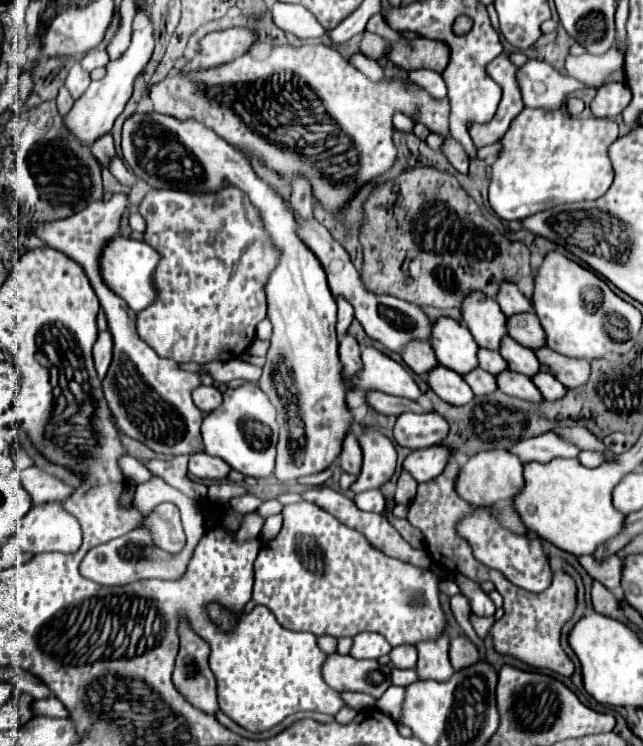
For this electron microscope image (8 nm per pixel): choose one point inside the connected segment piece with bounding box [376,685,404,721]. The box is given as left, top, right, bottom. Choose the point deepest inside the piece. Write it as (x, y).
(391, 700)

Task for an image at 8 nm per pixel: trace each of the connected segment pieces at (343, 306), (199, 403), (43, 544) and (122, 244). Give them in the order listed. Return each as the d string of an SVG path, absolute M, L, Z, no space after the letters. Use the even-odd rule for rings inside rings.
M342 297L336 299L338 303L338 321L336 321L336 333L338 333L338 339L342 339L346 335L346 329L350 327L352 319L354 319L354 311L352 311L352 305L348 301L344 301Z
M196 387L192 391L192 399L196 403L196 407L202 411L202 413L208 413L212 409L216 409L220 403L222 403L222 393L216 389L216 387Z
M54 501L34 505L22 519L16 537L22 551L76 553L82 543L82 529L76 517L62 507L62 501Z
M116 235L104 245L104 249L100 253L100 275L102 275L104 283L120 299L124 299L126 305L132 311L142 311L156 297L156 291L152 287L152 279L150 277L152 277L152 271L156 269L158 261L160 261L160 255L152 247L148 247L144 241L136 241L132 237Z

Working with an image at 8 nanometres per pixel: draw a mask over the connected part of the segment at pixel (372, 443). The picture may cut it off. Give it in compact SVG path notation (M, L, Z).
M364 429L360 447L364 451L364 465L356 483L350 487L354 493L382 487L386 481L390 481L396 469L396 449L392 441L376 429Z

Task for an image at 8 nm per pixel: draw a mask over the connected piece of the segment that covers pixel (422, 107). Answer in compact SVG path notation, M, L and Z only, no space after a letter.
M282 45L274 47L264 59L252 59L246 53L212 69L172 69L160 83L150 87L150 99L156 113L178 119L192 117L204 123L230 145L246 149L264 159L270 169L278 171L288 181L292 181L294 173L306 175L312 183L314 199L320 201L330 213L342 213L344 205L352 199L352 193L356 193L372 177L382 175L392 167L396 159L392 115L396 111L402 111L408 117L418 115L420 123L424 123L430 131L448 137L448 99L436 101L408 79L382 79L380 83L374 83L352 63L348 63L336 49L326 45Z

